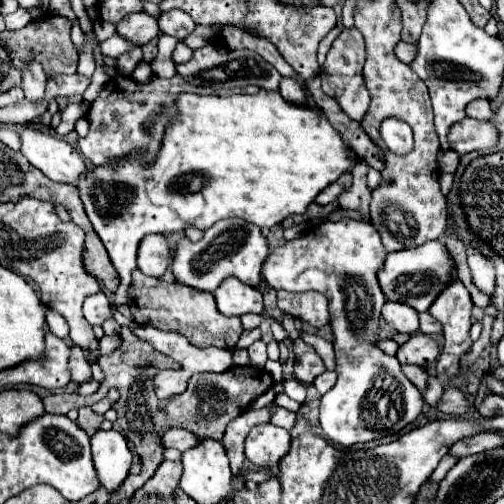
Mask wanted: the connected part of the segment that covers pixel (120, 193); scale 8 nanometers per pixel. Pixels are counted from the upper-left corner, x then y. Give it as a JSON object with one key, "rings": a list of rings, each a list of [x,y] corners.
{"rings":[[[260,91],[258,95],[228,95],[228,97],[218,97],[218,95],[196,95],[196,93],[180,93],[174,101],[178,113],[174,115],[174,119],[166,125],[164,129],[164,137],[160,143],[160,149],[156,153],[156,157],[152,161],[144,161],[140,155],[136,157],[128,157],[128,159],[108,159],[106,163],[102,163],[100,167],[88,169],[80,175],[78,179],[78,191],[80,191],[80,199],[84,203],[86,215],[94,227],[94,231],[98,233],[98,237],[102,239],[104,247],[108,249],[108,255],[112,259],[112,265],[118,269],[120,275],[120,287],[118,293],[126,293],[128,283],[130,283],[130,275],[136,269],[136,255],[138,255],[138,245],[140,241],[148,235],[148,233],[182,233],[188,227],[196,227],[196,229],[208,229],[212,227],[216,221],[220,219],[230,219],[230,217],[242,217],[250,223],[256,223],[258,227],[272,227],[276,223],[282,223],[286,217],[294,215],[294,213],[304,213],[306,207],[314,201],[314,197],[328,185],[332,183],[338,175],[342,175],[344,171],[350,171],[354,167],[354,153],[348,149],[348,145],[342,141],[342,137],[338,135],[336,129],[332,129],[332,125],[328,123],[328,119],[324,119],[324,115],[314,113],[312,109],[308,109],[306,105],[292,105],[286,103],[280,93],[272,93],[272,91]]]}

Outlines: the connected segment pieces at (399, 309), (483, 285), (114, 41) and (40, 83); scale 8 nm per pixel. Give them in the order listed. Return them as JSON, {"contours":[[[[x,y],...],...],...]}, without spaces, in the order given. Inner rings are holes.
{"contours":[[[[386,301],[382,307],[382,317],[398,333],[408,333],[408,335],[418,333],[418,311],[404,303]]],[[[468,247],[466,253],[468,253],[468,265],[470,265],[472,279],[474,279],[476,287],[480,291],[484,291],[486,295],[492,295],[494,283],[496,283],[492,263],[478,251],[478,247]]],[[[112,35],[110,39],[106,39],[104,43],[100,43],[100,51],[102,51],[102,55],[108,55],[108,57],[118,57],[118,55],[122,55],[122,53],[126,53],[126,51],[132,51],[132,49],[136,49],[138,45],[136,43],[130,43],[130,39],[124,39],[122,35]]],[[[32,61],[28,65],[28,69],[24,71],[24,77],[22,77],[22,89],[26,93],[26,99],[30,103],[42,101],[44,93],[46,93],[44,87],[46,87],[46,75],[44,75],[42,67],[36,61]]]]}

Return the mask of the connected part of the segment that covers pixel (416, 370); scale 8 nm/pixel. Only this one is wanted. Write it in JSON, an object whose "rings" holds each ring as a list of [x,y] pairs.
{"rings":[[[402,367],[402,371],[404,371],[404,375],[424,393],[426,391],[426,387],[428,387],[428,379],[430,379],[430,375],[422,369],[422,367]]]}

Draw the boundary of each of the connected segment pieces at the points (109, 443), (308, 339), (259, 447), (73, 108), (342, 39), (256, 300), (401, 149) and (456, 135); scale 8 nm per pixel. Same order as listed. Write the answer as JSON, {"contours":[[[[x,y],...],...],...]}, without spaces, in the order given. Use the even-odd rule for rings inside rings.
{"contours":[[[[100,429],[90,437],[90,443],[96,475],[108,491],[114,491],[120,487],[132,465],[132,453],[126,445],[126,437],[116,429]]],[[[296,320],[295,327],[300,333],[300,337],[309,345],[312,345],[321,359],[327,370],[334,371],[336,361],[334,358],[334,348],[330,341],[327,341],[315,334],[304,333],[302,330],[302,323],[300,320]]],[[[272,423],[256,425],[246,437],[246,457],[258,467],[278,465],[290,447],[290,433]]],[[[82,99],[82,101],[78,101],[78,103],[70,103],[70,105],[64,109],[64,113],[62,113],[62,121],[60,121],[60,125],[56,127],[56,133],[58,133],[60,137],[66,135],[66,133],[70,133],[70,131],[74,129],[74,123],[76,123],[80,117],[84,117],[86,107],[88,107],[88,101],[86,101],[86,99]]],[[[354,27],[354,29],[344,29],[336,37],[336,41],[332,43],[332,47],[326,55],[326,63],[320,69],[324,93],[330,95],[332,99],[336,99],[336,103],[344,109],[344,113],[348,113],[354,121],[364,119],[364,115],[368,111],[368,103],[370,103],[368,89],[362,79],[362,65],[364,65],[364,37]]],[[[226,277],[214,291],[218,311],[224,315],[244,315],[244,313],[262,313],[262,293],[258,287],[244,285],[236,277]]],[[[396,117],[384,119],[380,125],[380,135],[382,135],[388,151],[392,151],[396,155],[406,155],[412,151],[414,137],[412,137],[412,129],[406,121],[396,119]]],[[[464,117],[460,123],[456,123],[448,129],[446,137],[448,137],[450,149],[456,151],[458,155],[464,155],[474,149],[484,151],[484,149],[494,147],[496,139],[498,139],[498,131],[488,121]]]]}

